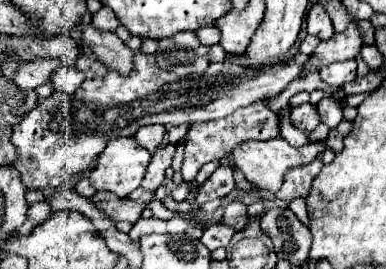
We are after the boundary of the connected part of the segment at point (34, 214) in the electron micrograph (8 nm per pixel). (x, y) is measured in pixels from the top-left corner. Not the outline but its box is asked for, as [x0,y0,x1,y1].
[18,202,50,236]

